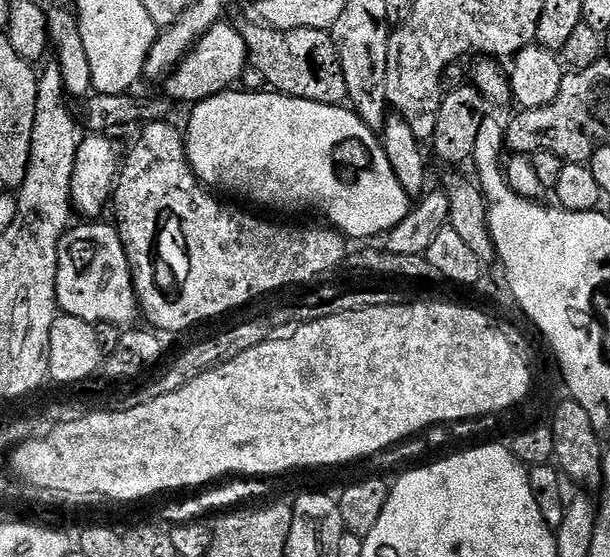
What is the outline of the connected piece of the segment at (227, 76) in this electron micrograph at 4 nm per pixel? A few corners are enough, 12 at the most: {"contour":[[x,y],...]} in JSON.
{"contour":[[221,20],[200,37],[163,93],[195,104],[233,89],[248,69],[239,29]]}

